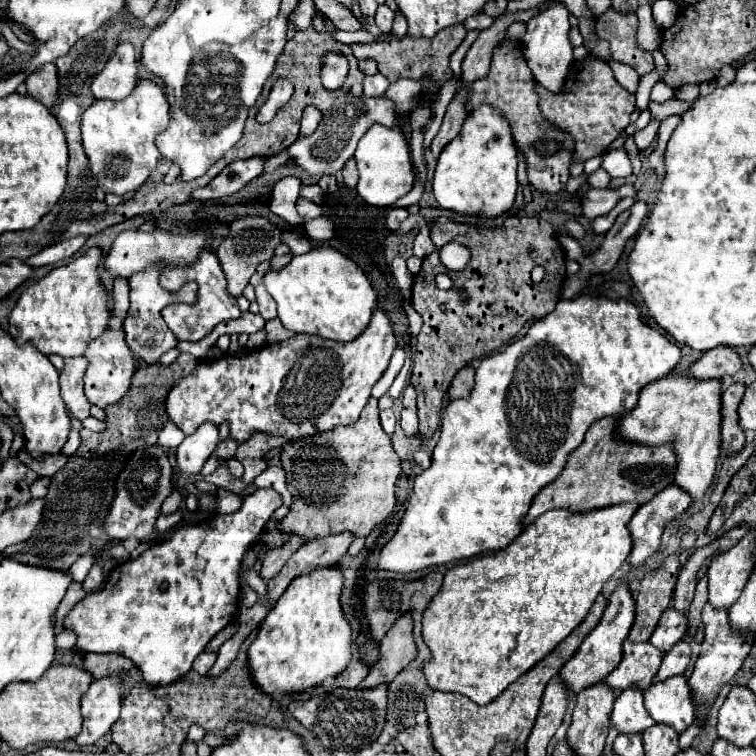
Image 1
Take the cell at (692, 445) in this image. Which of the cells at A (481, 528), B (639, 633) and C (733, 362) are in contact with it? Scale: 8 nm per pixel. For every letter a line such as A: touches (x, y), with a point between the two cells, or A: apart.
A: touches (642, 389)
B: apart
C: touches (703, 379)

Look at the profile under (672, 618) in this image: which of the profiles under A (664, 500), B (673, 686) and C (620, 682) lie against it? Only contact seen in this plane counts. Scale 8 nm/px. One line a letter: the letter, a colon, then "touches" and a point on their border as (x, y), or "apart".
A: apart
B: apart
C: touches (655, 647)

